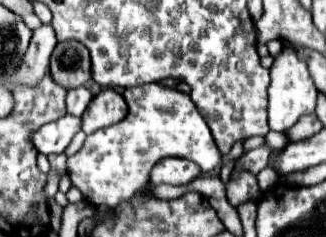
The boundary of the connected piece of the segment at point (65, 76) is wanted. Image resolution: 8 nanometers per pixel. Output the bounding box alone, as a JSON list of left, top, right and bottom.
[51,41,91,89]

